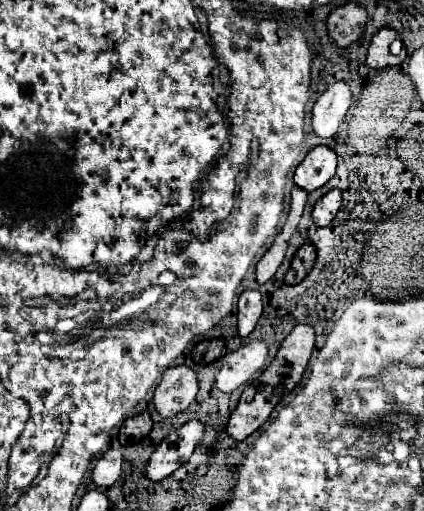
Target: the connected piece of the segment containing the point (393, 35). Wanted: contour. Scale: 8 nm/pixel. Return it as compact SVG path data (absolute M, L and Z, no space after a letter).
M381 28L373 36L373 40L371 40L365 64L369 68L375 68L375 70L383 70L383 68L389 68L389 66L401 66L403 60L407 58L405 48L399 54L391 54L391 44L397 38L399 38L397 30L393 30L393 28Z

